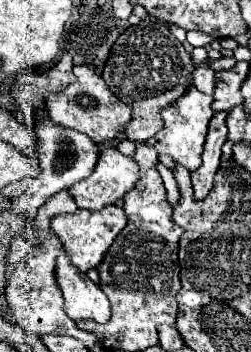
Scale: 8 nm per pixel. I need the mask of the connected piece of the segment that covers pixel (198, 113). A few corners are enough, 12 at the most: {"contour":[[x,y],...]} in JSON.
{"contour":[[194,85],[162,109],[164,129],[148,145],[196,171],[212,95]]}

